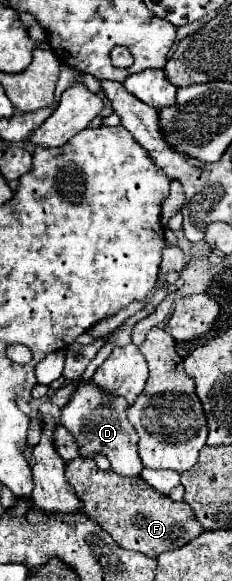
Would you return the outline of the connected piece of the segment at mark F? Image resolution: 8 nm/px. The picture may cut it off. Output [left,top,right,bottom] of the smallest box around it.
[66,458,204,558]

